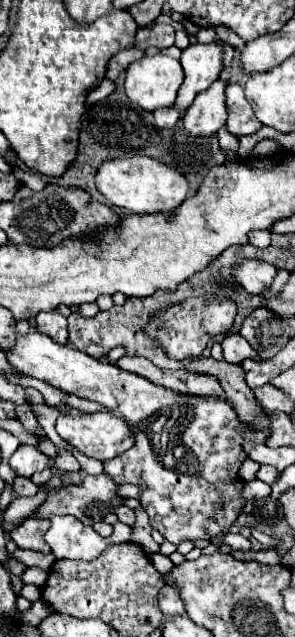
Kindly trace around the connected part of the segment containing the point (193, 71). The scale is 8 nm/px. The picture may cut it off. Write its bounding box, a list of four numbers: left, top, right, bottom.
[176,43,222,111]

